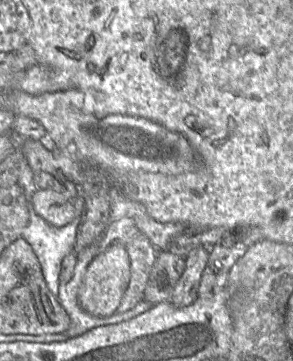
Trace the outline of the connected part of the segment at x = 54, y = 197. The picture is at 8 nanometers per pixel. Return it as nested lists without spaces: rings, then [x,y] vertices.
[[[37,189],[32,205],[38,215],[55,227],[63,227],[75,218],[73,202],[53,189]]]

